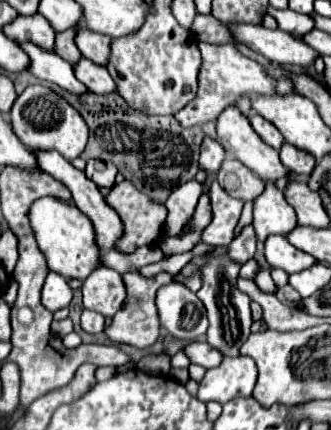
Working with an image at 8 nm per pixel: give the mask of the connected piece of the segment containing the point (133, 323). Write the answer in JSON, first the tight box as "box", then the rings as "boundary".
{"box":[106,271,172,349],"boundary":[[[136,271],[126,272],[122,274],[122,279],[126,283],[128,289],[128,297],[126,303],[122,305],[122,309],[116,313],[116,317],[112,319],[112,325],[106,327],[106,335],[114,341],[114,343],[126,343],[126,345],[134,345],[138,349],[146,349],[150,345],[154,345],[160,337],[160,321],[158,321],[158,309],[156,309],[156,291],[172,281],[172,275],[168,273],[160,273],[156,277],[144,277]]]}

